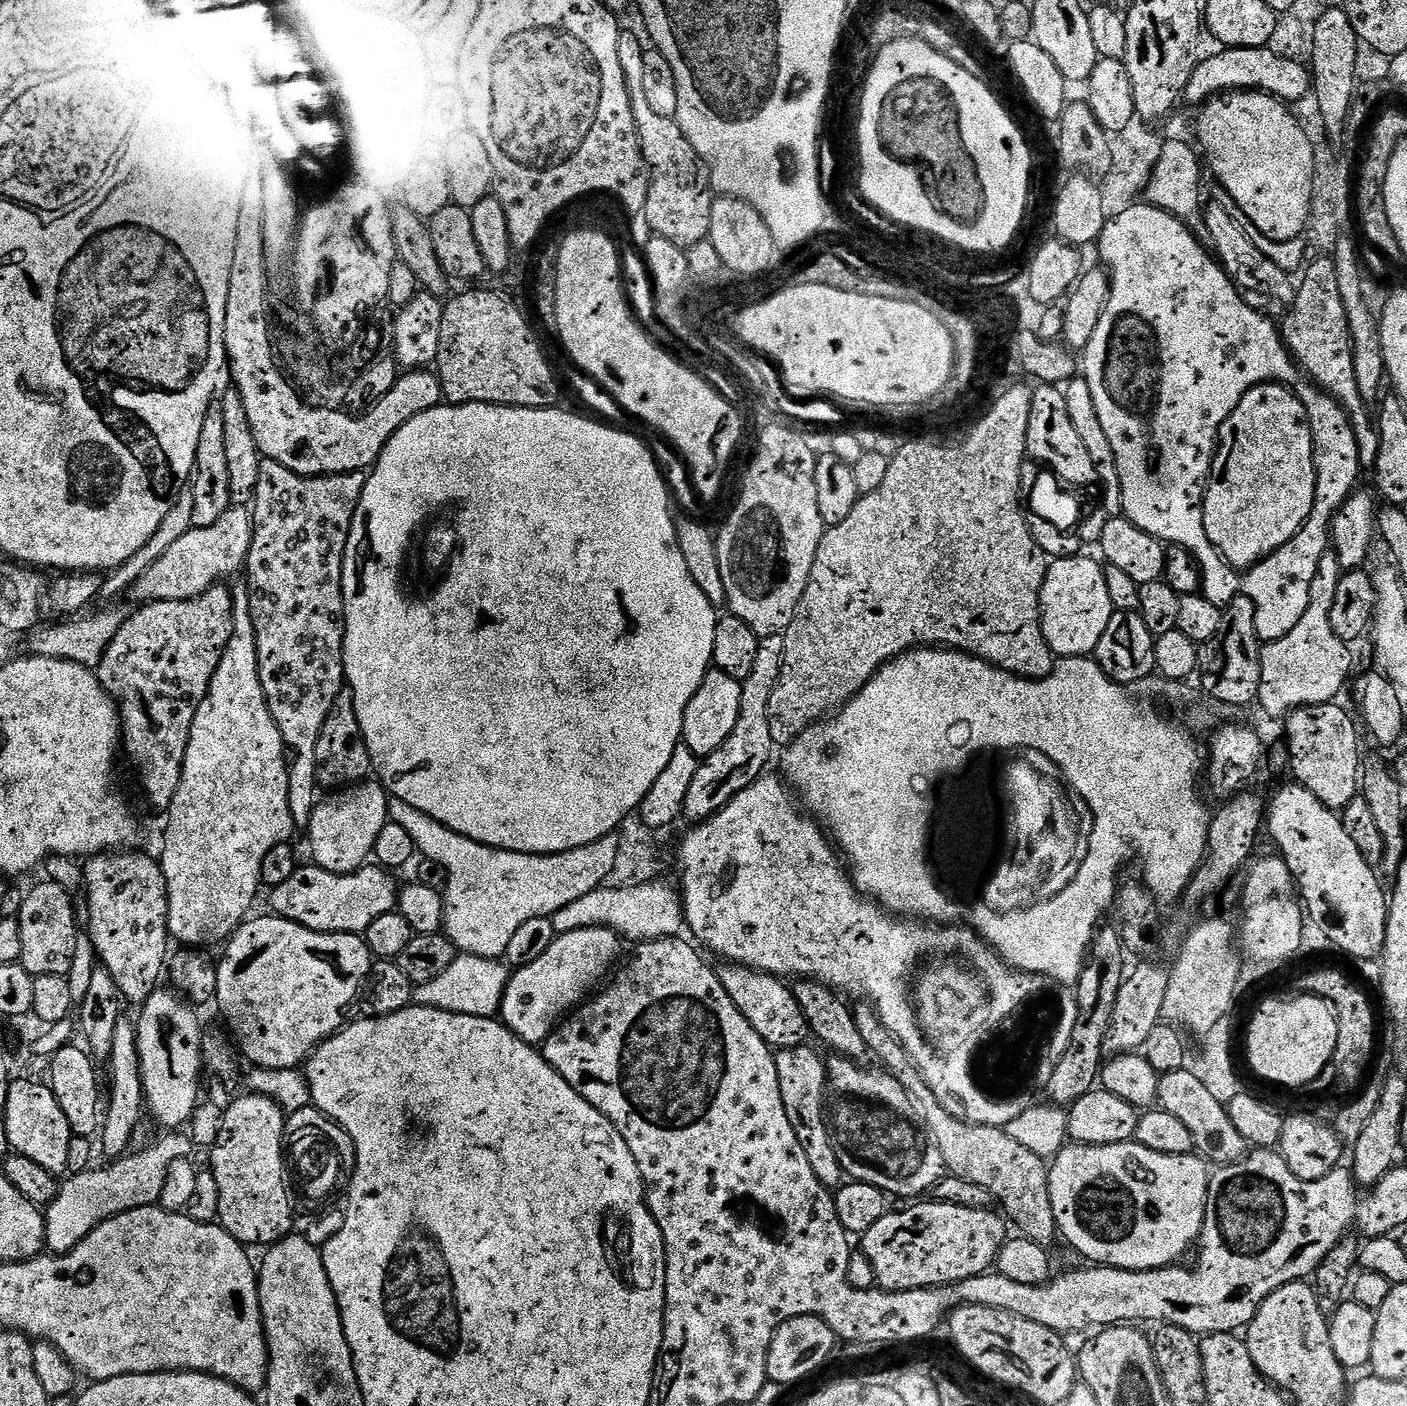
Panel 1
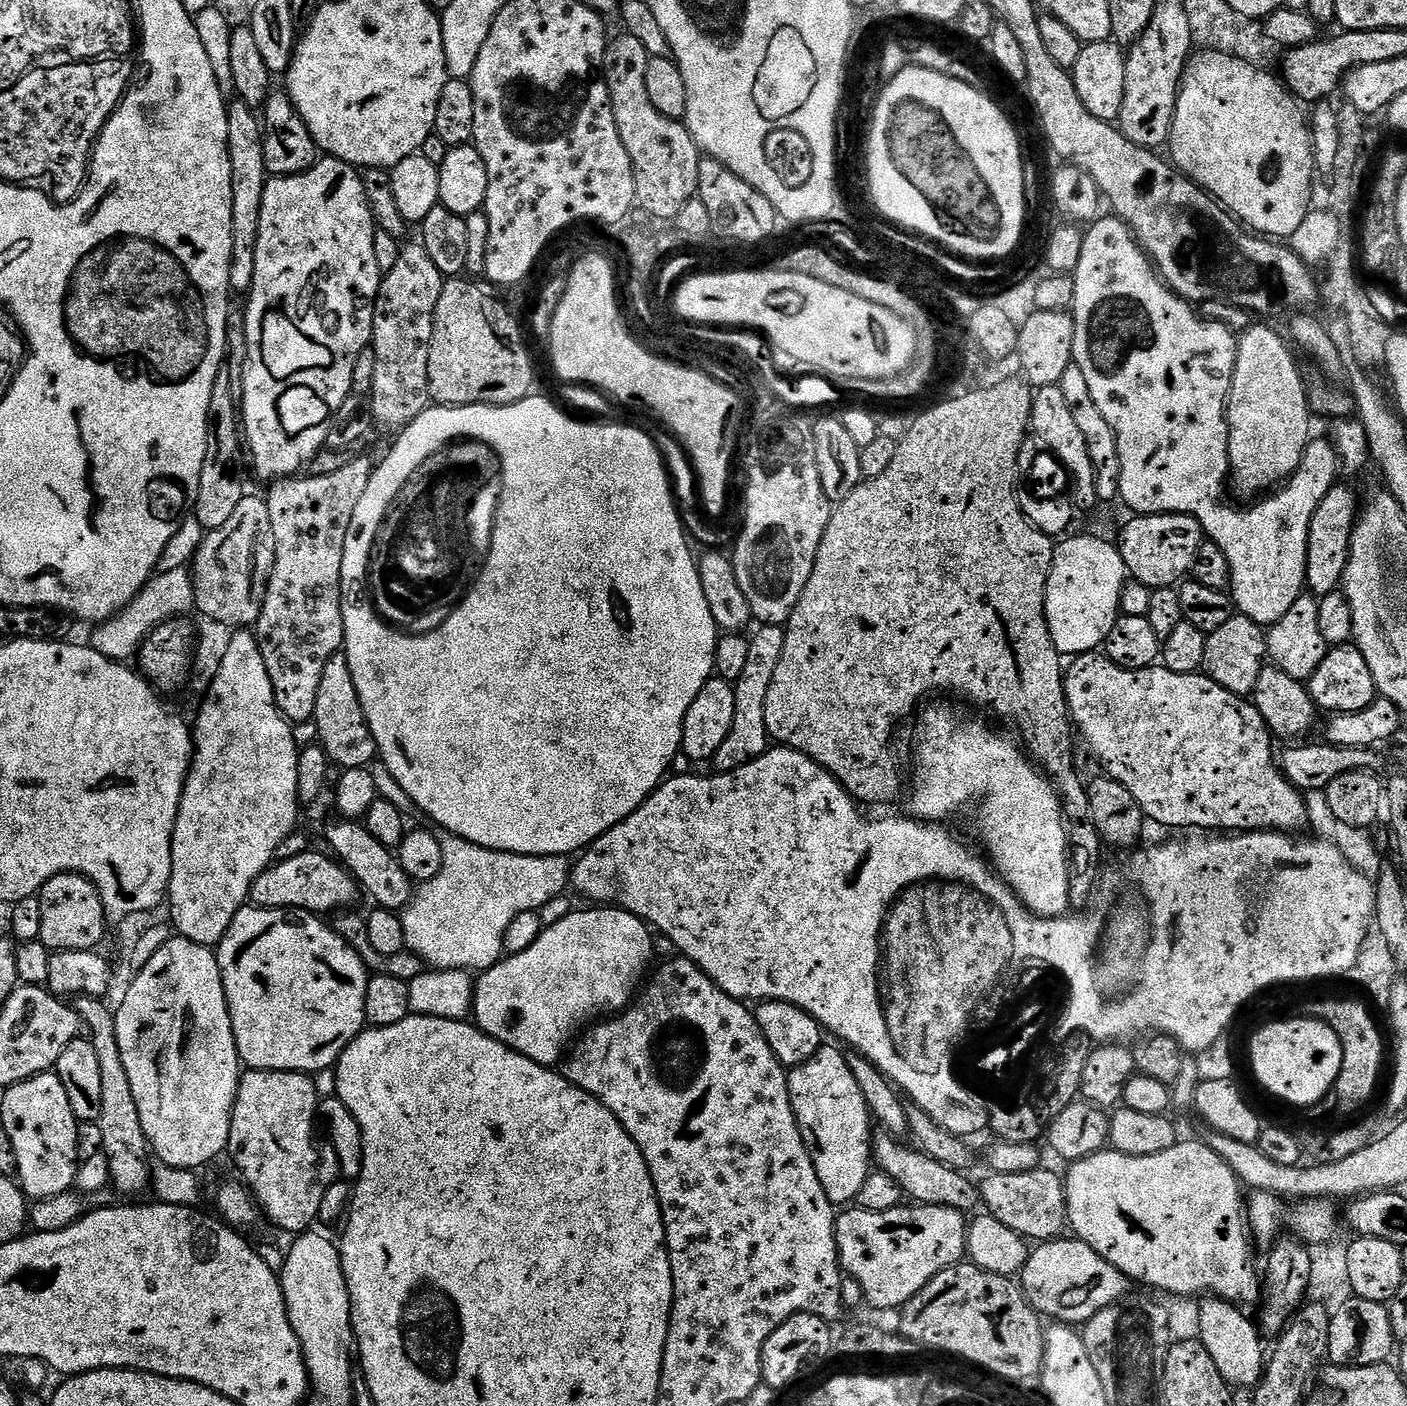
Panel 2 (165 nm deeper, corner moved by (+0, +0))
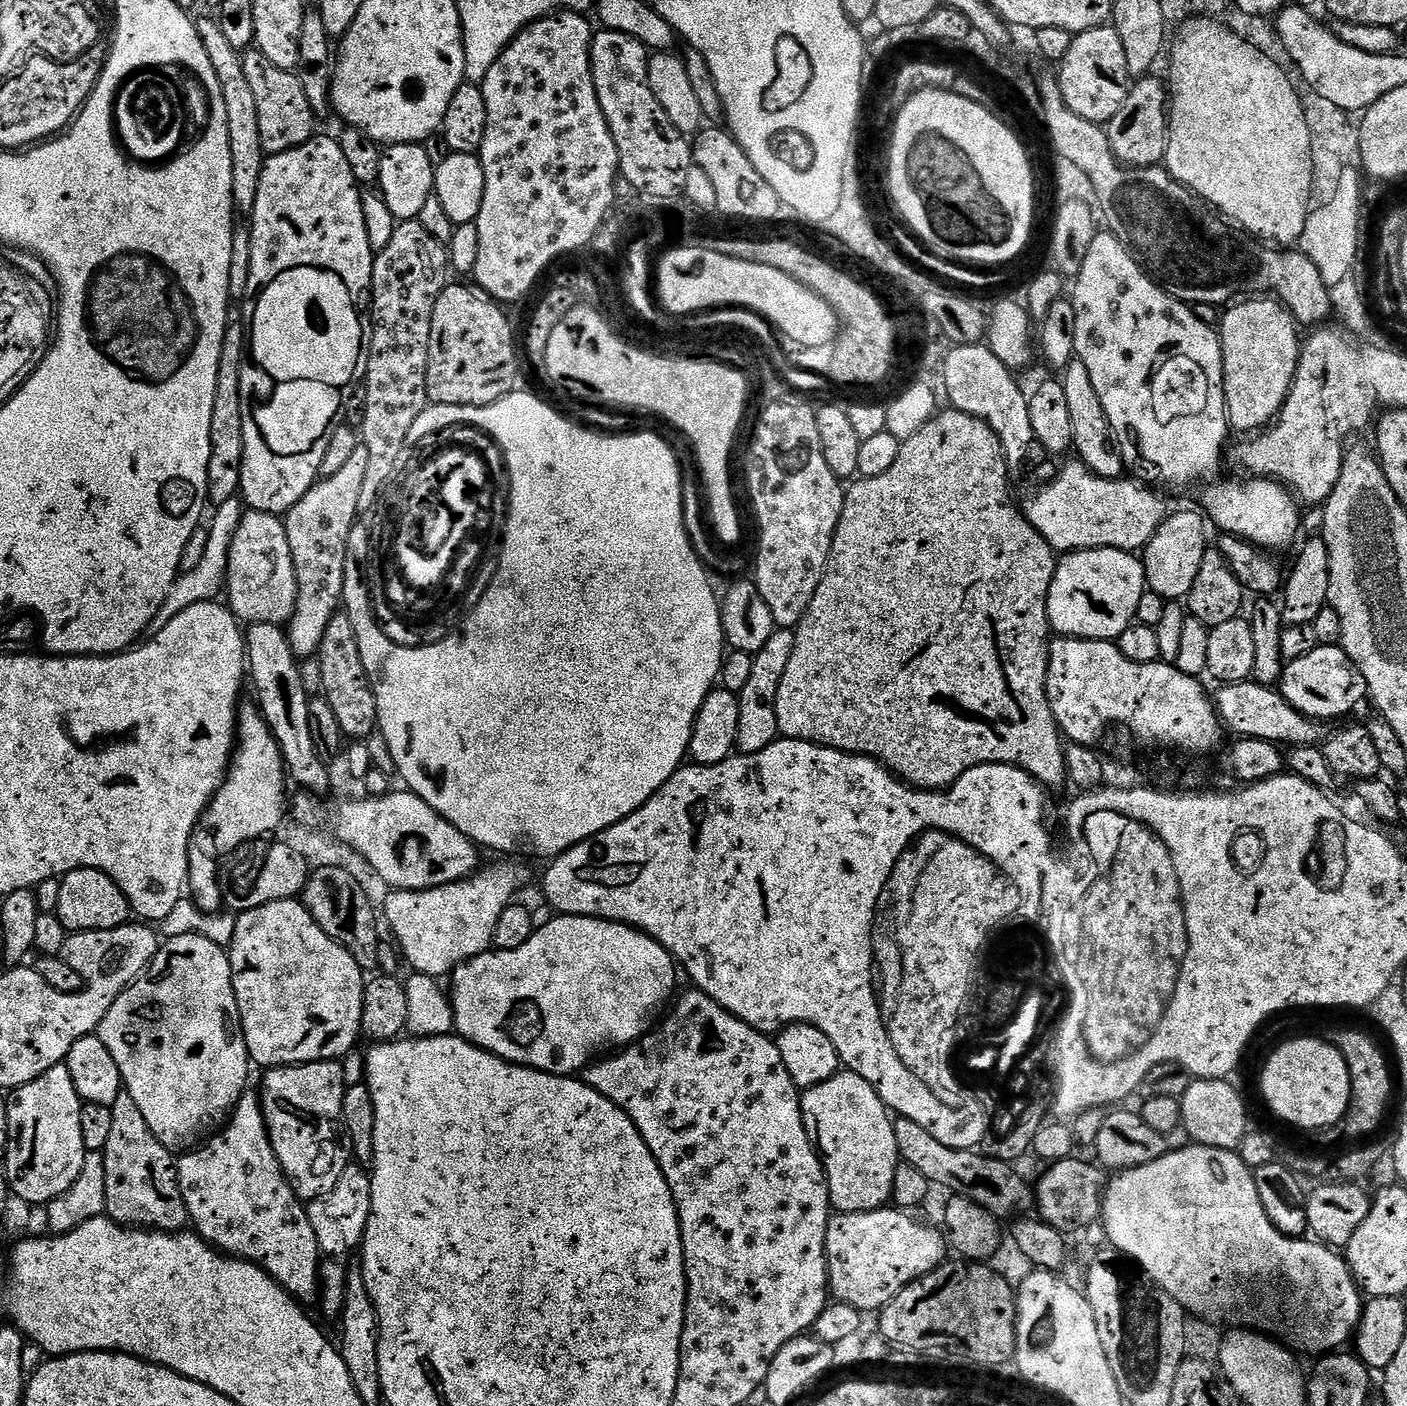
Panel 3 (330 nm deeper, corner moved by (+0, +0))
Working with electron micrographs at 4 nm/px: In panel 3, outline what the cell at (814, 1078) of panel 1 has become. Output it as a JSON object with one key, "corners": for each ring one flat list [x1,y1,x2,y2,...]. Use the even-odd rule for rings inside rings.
{"corners":[[841,1070,826,1078,826,1082,818,1082,818,1086,803,1089,800,1109,806,1134,819,1155,820,1163,824,1166,824,1179,828,1181,831,1207,837,1213,875,1212,877,1208,885,1207,893,1195,892,1184,901,1159,894,1138,893,1117,889,1108,882,1102,882,1098,878,1098,874,1086,870,1086,870,1082,866,1082,866,1078,858,1074]]}

